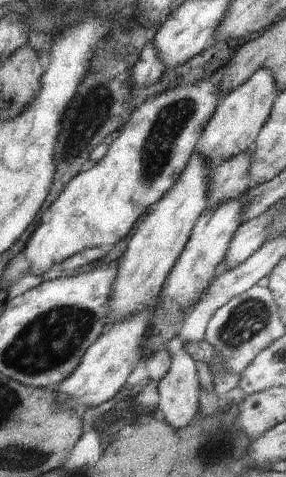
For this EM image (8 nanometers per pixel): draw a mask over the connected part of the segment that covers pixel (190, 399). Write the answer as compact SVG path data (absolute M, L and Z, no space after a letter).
M180 336L174 337L166 343L166 349L171 352L172 364L170 372L158 382L159 403L158 408L163 412L165 421L174 428L187 428L200 414L200 380L198 380L198 368L192 356L186 352L186 341Z

